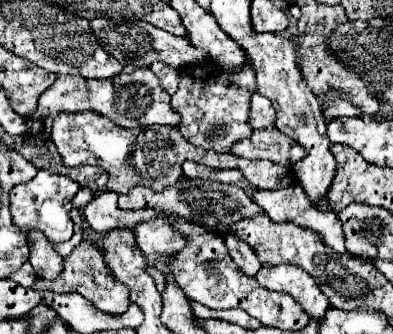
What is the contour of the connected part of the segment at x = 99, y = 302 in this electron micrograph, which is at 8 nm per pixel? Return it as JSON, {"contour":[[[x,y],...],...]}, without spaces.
{"contour":[[[93,240],[81,242],[65,260],[63,260],[63,272],[55,280],[35,280],[33,290],[49,290],[49,292],[79,292],[83,298],[87,298],[97,310],[105,314],[123,314],[131,300],[129,300],[129,288],[123,286],[119,280],[113,278],[109,272],[101,250]]]}

